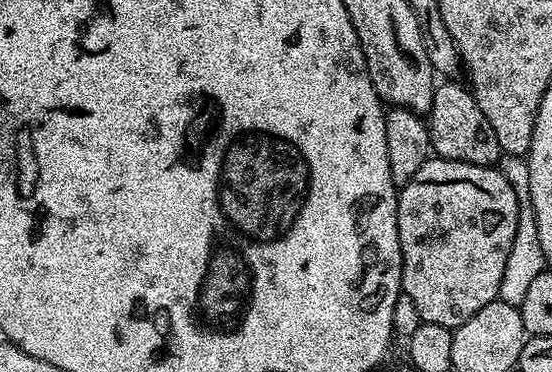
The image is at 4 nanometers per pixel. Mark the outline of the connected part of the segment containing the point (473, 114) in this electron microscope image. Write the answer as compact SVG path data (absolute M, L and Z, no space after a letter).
M454 79L447 81L450 81L447 85L439 84L435 88L428 114L431 150L439 157L460 163L497 166L503 151L500 143L496 143L496 131L492 131L488 119L484 119L484 111L480 111L469 88L465 84L457 85Z

